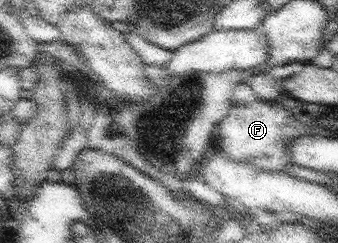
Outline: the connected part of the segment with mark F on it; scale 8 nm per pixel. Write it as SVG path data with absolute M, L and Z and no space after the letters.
M240 84L236 86L233 95L232 109L220 123L220 131L217 132L217 149L214 150L214 153L229 156L232 162L253 164L255 168L259 168L262 172L284 172L285 166L293 164L292 155L287 149L289 142L293 138L300 138L307 134L310 134L308 126L300 124L282 101L261 99L254 94L254 90L252 90L249 84Z

